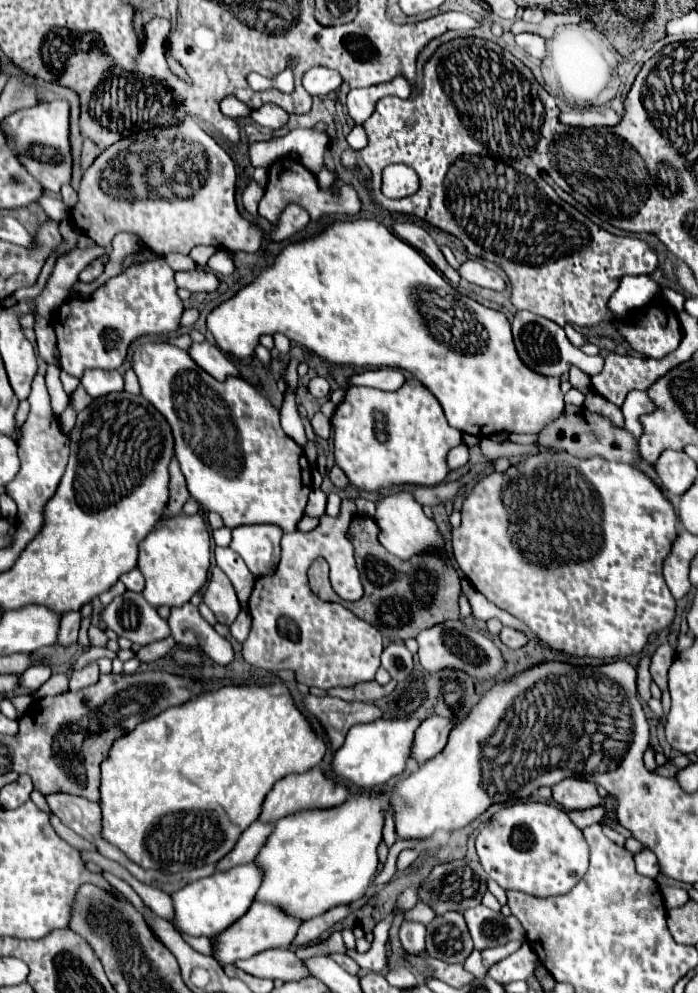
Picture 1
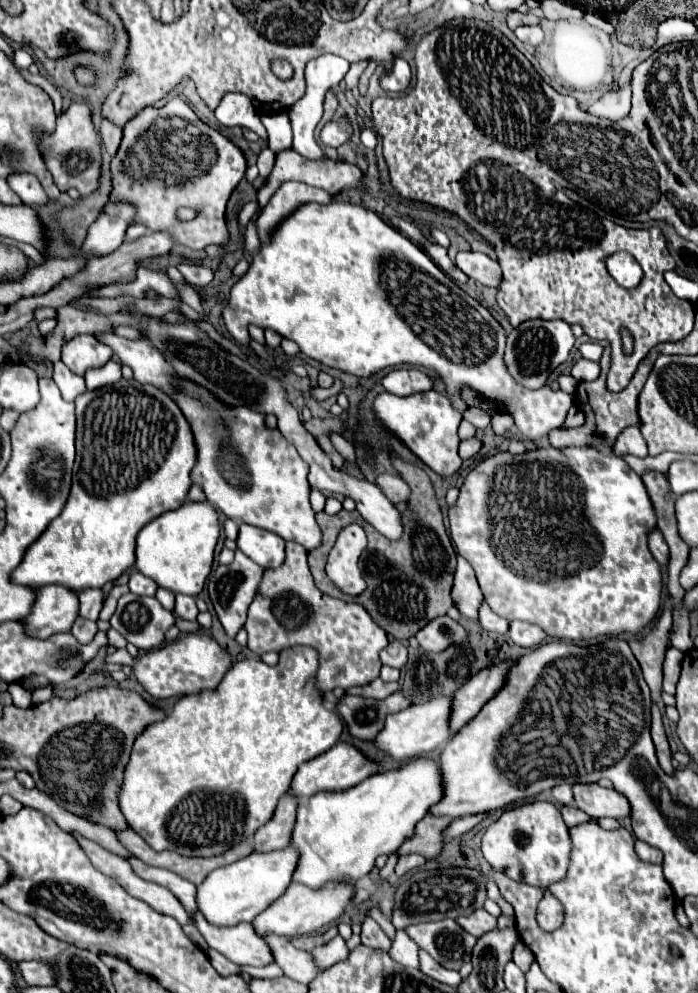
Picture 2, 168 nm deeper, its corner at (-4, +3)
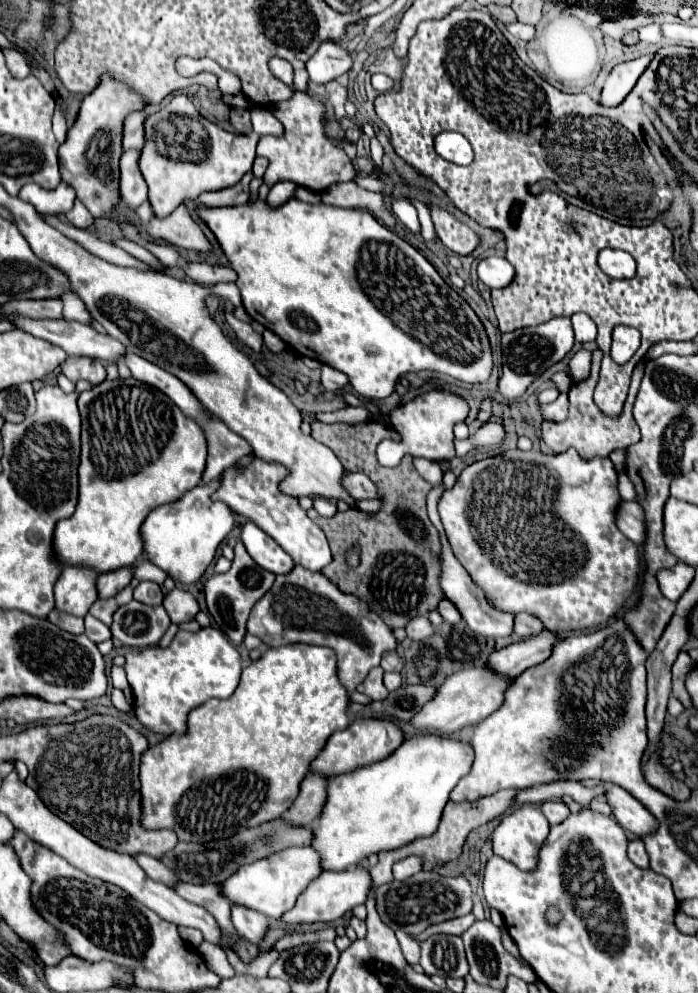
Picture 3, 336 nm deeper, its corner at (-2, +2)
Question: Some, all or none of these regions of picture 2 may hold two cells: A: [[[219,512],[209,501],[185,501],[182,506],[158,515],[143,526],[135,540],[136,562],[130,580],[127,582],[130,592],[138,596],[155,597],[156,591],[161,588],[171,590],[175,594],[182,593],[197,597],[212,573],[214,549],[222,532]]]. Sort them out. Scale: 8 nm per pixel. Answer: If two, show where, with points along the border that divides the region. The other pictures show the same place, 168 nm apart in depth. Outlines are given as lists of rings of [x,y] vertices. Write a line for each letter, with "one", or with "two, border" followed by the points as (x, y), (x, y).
A: two, border (134, 570), (141, 571), (159, 588)

